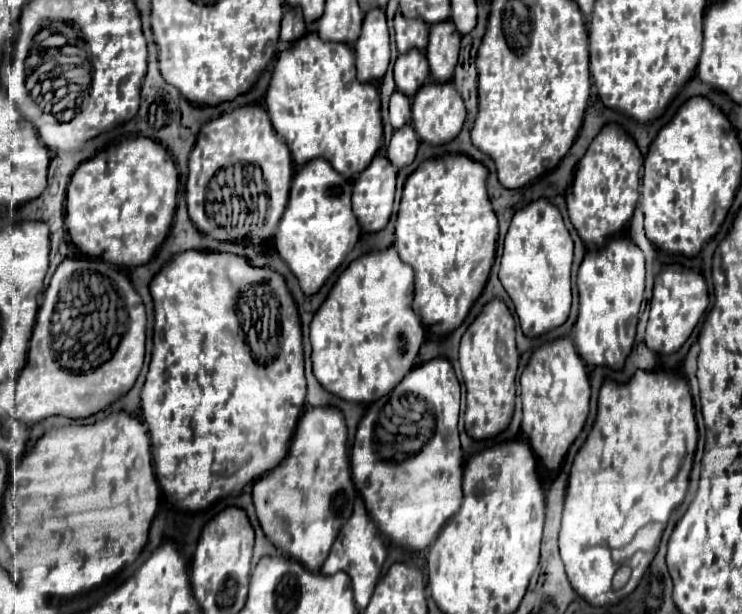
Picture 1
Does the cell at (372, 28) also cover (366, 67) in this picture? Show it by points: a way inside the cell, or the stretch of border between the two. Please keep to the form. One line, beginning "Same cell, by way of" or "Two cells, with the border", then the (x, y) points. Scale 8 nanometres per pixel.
Same cell, by way of (362, 46)

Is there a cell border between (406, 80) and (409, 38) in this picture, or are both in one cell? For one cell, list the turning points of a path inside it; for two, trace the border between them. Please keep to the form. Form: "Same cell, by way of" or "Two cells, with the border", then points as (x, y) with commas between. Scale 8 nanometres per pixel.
Two cells, with the border (400, 53), (408, 53), (412, 49), (417, 49), (421, 50), (421, 52), (424, 52)

